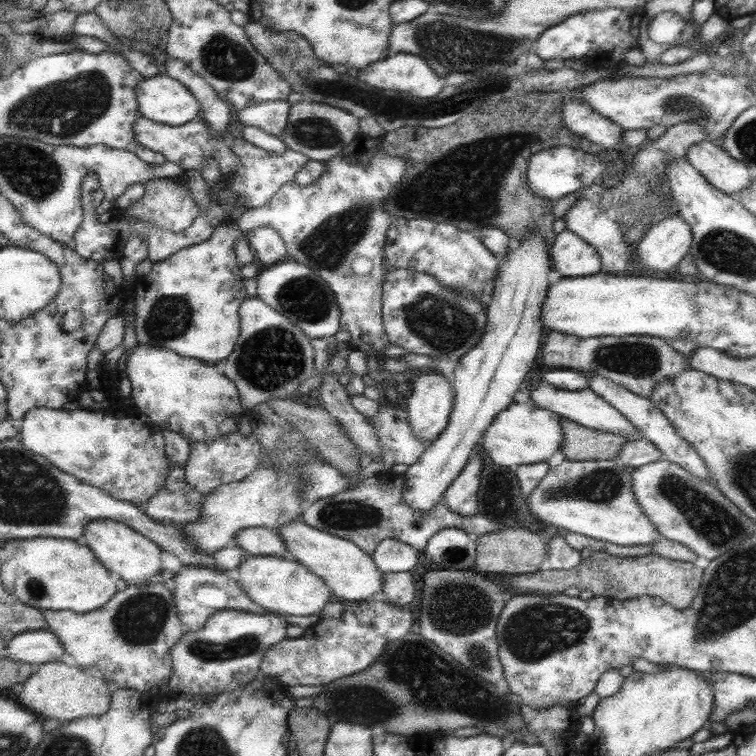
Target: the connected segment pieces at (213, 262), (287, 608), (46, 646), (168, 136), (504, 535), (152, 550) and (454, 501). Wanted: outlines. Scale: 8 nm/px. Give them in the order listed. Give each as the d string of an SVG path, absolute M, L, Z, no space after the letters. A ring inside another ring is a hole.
M223 222L205 242L183 248L163 262L153 264L145 276L133 276L131 290L135 306L135 334L139 344L173 350L181 358L195 358L203 364L217 364L233 352L233 346L239 338L239 306L243 300L247 300L243 278L239 274L241 268L233 254L237 238L243 238L237 224Z
M245 556L237 566L239 586L247 598L265 608L275 616L309 616L323 610L327 602L333 602L333 594L321 578L311 574L305 566L297 564L293 558L273 558L273 556Z
M47 630L17 634L7 642L3 656L7 656L13 662L31 664L31 666L43 666L47 662L67 660L63 646L55 638L55 634Z
M137 118L133 122L133 136L135 140L145 146L147 150L155 150L157 154L163 154L167 162L173 162L181 166L183 170L199 170L207 160L217 160L221 176L229 176L237 170L239 162L231 150L231 140L223 140L221 134L211 132L205 122L187 122L181 126L165 126L159 122L151 122L147 118Z
M501 528L489 534L483 534L475 540L477 558L473 570L483 576L497 576L497 574L533 574L545 568L547 558L547 544L539 540L537 534L523 530L523 528Z
M93 520L85 524L81 532L81 544L89 546L89 550L95 554L95 558L111 572L113 578L121 578L125 582L135 582L143 584L147 578L161 574L161 564L159 564L159 546L145 538L143 534L135 532L133 528L113 522L113 520Z
M471 454L469 462L465 462L465 468L459 472L459 476L453 478L453 482L443 492L443 506L447 506L453 514L459 516L473 516L477 510L477 484L479 484L479 472L481 472L481 458L477 454Z

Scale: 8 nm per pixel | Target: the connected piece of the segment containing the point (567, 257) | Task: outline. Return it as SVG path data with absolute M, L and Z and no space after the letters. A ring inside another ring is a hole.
M563 230L551 242L551 264L561 278L587 278L601 270L597 252L573 232Z

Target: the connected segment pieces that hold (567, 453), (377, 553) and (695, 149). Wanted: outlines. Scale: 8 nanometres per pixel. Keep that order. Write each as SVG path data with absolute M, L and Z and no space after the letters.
M561 420L563 448L561 454L571 462L587 460L615 460L621 448L629 442L623 434L605 434L601 430L589 430L571 420Z
M387 538L377 544L371 558L381 574L399 574L399 572L413 572L419 554L421 552L417 552L415 548L399 540Z
M699 142L689 146L685 158L713 188L735 198L753 182L751 168L727 154L719 144Z

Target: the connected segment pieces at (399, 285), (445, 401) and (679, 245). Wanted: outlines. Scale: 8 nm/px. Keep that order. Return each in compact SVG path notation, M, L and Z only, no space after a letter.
M389 270L383 280L381 322L387 342L405 350L405 354L429 356L431 362L443 358L459 362L467 350L473 350L485 334L485 308L481 302L465 300L453 290L441 288L433 276L415 270Z
M421 374L413 382L407 400L407 422L415 438L423 444L439 438L447 428L453 408L451 384L439 374Z
M659 218L637 244L635 256L647 272L669 272L689 254L689 246L691 230L681 218Z

